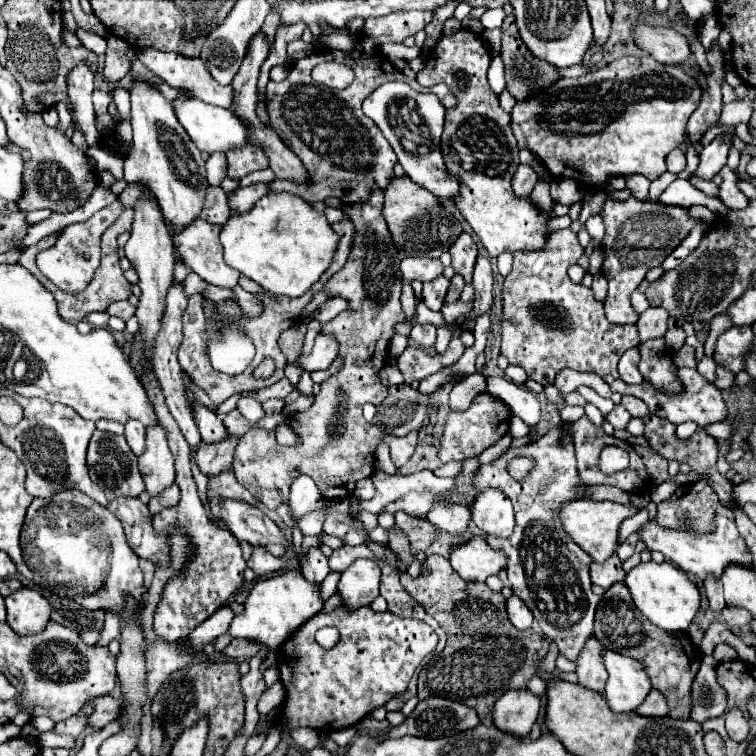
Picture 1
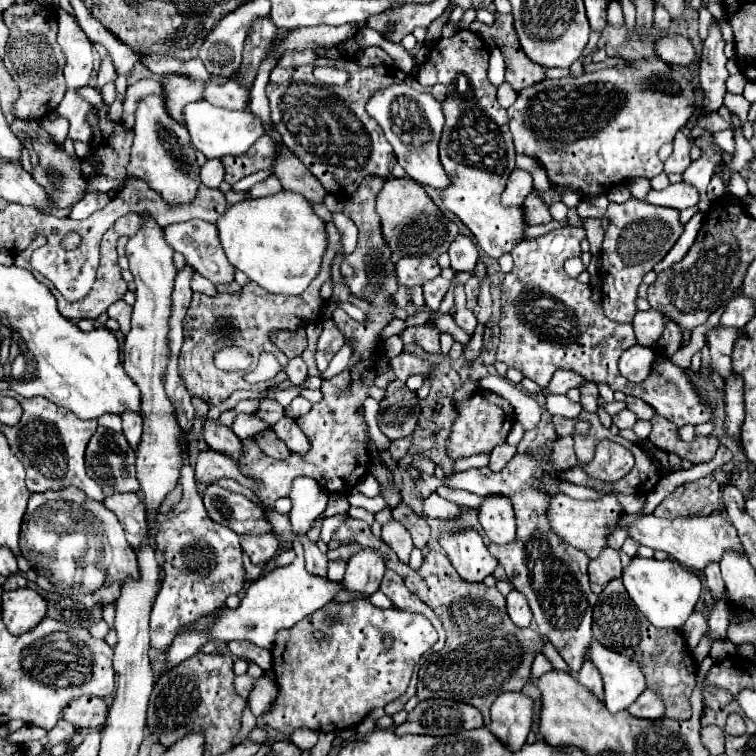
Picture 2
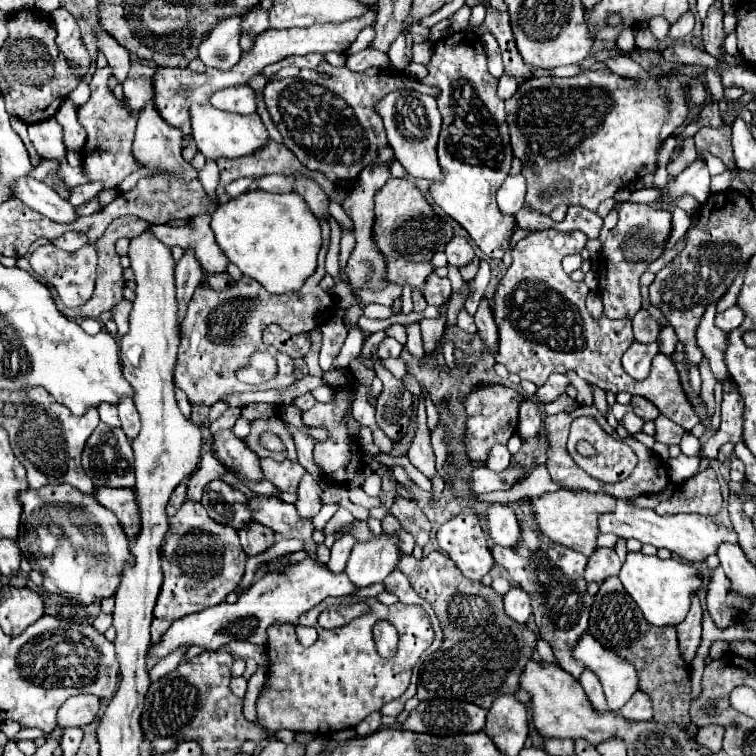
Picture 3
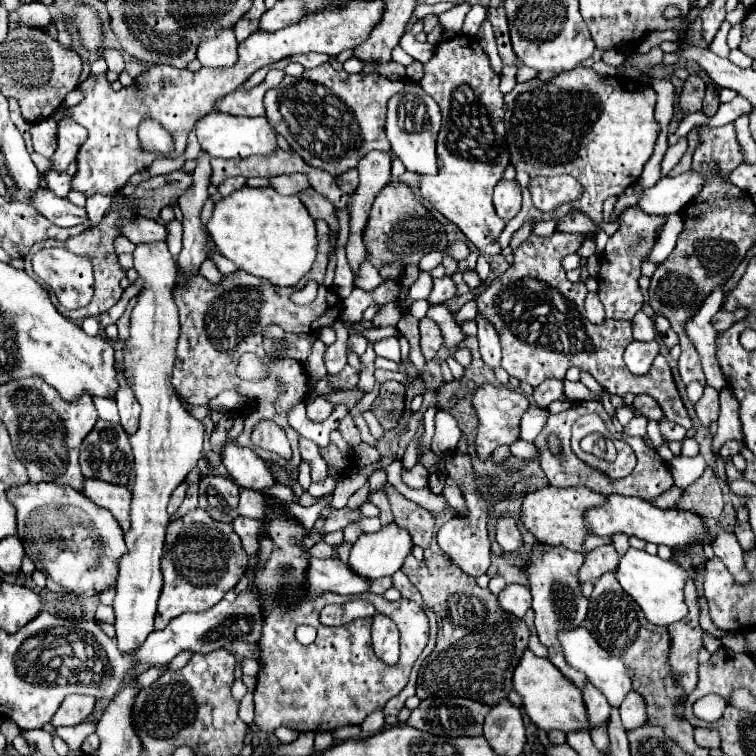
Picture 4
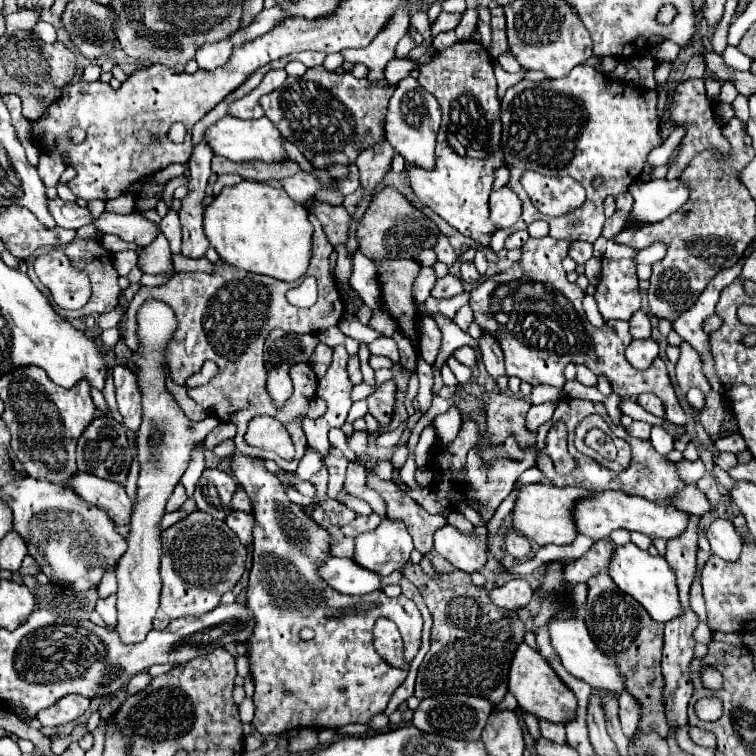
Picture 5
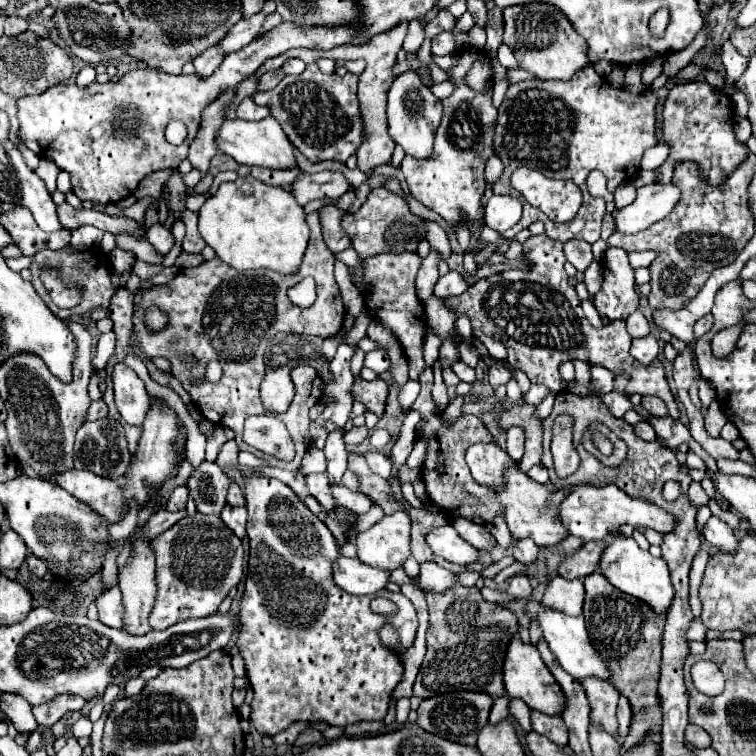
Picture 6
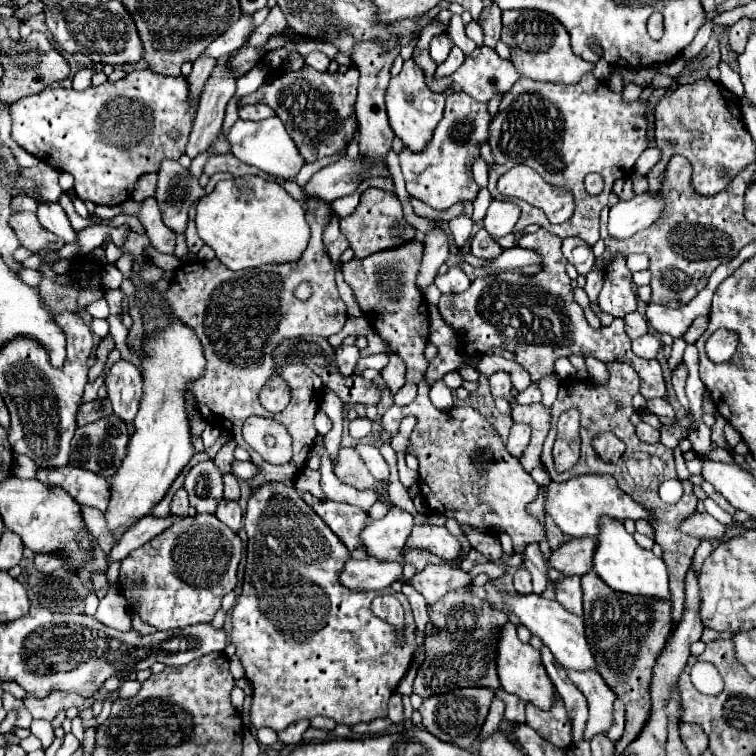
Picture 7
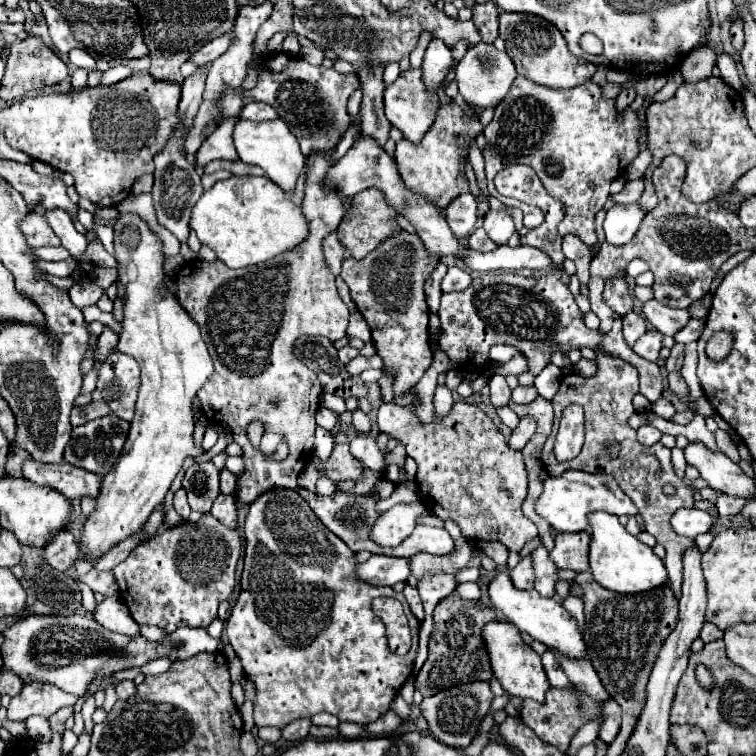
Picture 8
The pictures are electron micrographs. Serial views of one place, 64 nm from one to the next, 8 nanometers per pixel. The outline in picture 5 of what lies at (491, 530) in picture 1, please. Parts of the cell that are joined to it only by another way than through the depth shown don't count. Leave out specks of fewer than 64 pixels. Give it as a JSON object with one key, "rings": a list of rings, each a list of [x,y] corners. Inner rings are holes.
{"rings":[[[508,530],[506,532],[506,538],[504,538],[504,546],[506,546],[506,552],[512,554],[514,558],[526,558],[532,554],[532,544],[528,538],[516,534],[514,530]]]}

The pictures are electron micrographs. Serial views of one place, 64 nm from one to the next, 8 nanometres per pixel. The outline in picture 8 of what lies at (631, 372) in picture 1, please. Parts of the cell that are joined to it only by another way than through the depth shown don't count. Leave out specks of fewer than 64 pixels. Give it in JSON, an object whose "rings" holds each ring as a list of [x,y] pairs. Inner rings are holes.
{"rings":[[[656,330],[646,332],[646,334],[634,344],[634,352],[636,352],[638,356],[644,356],[646,360],[656,362],[656,360],[658,360],[658,352],[660,352],[660,348],[662,348],[662,338],[664,338],[662,332],[656,332]]]}

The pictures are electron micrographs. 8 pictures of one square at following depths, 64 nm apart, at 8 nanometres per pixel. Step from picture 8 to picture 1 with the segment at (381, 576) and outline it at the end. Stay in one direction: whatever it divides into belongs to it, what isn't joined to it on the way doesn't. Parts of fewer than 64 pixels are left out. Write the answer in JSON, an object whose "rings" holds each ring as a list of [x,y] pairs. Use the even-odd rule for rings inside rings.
{"rings":[[[302,534],[300,536],[292,536],[292,548],[296,552],[296,560],[298,566],[284,570],[282,574],[258,580],[256,586],[250,590],[250,594],[246,596],[244,602],[244,612],[236,614],[226,630],[226,634],[230,634],[232,638],[248,638],[248,640],[256,640],[258,644],[266,646],[268,650],[276,650],[280,648],[280,644],[294,632],[298,630],[310,616],[314,616],[316,612],[322,610],[322,596],[320,596],[320,584],[312,584],[304,578],[302,570],[300,570],[300,560],[302,560]]]}

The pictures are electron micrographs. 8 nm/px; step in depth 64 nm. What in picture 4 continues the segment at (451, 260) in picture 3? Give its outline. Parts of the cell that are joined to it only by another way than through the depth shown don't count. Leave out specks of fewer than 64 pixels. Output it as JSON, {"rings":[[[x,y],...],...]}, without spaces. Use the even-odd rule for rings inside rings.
{"rings":[[[454,242],[454,244],[448,244],[446,252],[448,252],[452,258],[456,258],[456,260],[464,260],[464,258],[470,254],[470,248],[468,248],[466,242]]]}

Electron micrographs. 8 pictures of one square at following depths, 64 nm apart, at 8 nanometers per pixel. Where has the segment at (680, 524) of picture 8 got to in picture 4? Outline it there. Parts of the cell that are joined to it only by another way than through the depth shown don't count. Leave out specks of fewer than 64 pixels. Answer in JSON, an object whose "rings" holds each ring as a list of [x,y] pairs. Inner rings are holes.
{"rings":[[[720,528],[718,534],[714,536],[712,548],[714,548],[714,554],[724,562],[724,566],[730,570],[730,574],[732,574],[740,584],[746,584],[746,582],[750,580],[748,572],[744,570],[744,560],[742,560],[744,550],[740,552],[740,544],[738,544],[734,532]]]}

